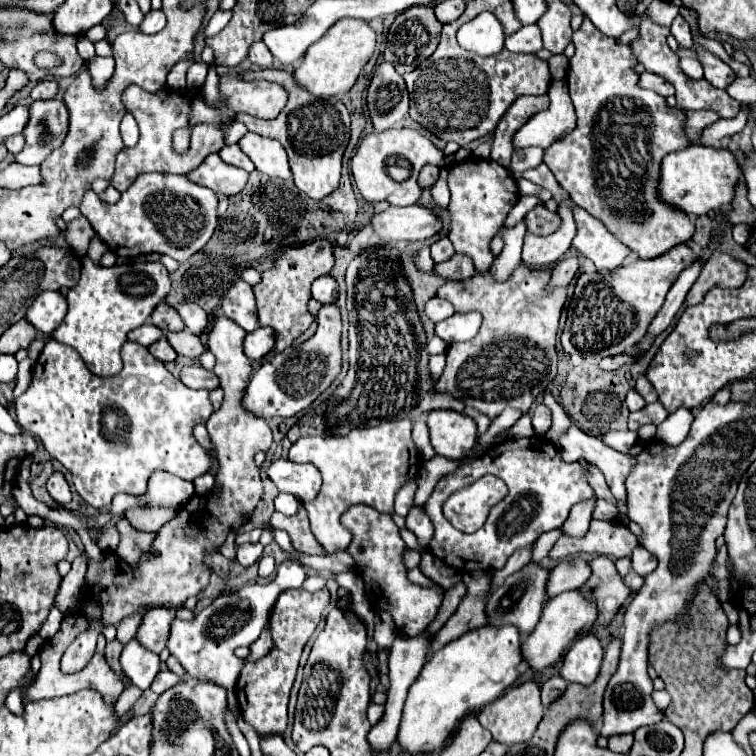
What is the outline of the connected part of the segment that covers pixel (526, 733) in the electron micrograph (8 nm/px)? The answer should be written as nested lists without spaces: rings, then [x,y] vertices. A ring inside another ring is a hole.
[[[528,681],[528,683],[522,683],[518,687],[508,689],[502,697],[498,697],[490,705],[486,705],[478,713],[478,721],[484,729],[488,729],[492,733],[494,741],[512,747],[516,743],[524,743],[528,739],[532,739],[542,715],[544,715],[544,707],[540,703],[540,687],[534,681]]]

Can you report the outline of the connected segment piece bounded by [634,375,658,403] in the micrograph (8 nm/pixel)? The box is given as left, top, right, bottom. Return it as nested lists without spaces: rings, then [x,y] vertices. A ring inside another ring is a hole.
[[[640,375],[640,377],[636,379],[634,389],[636,389],[644,399],[646,399],[646,403],[654,403],[654,401],[658,399],[658,395],[654,393],[654,387],[652,387],[652,383],[648,381],[648,377],[646,377],[646,375]]]

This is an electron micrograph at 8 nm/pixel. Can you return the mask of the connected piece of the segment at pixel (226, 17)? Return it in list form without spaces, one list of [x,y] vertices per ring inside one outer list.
[[[216,11],[216,13],[210,17],[208,25],[204,27],[204,37],[216,35],[216,33],[230,21],[230,15],[232,15],[232,11]]]

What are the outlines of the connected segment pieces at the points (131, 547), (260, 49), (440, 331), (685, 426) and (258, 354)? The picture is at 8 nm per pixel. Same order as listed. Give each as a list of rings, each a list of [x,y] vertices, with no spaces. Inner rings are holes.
[[[124,515],[116,521],[116,529],[120,533],[120,545],[116,549],[118,555],[124,561],[128,561],[128,563],[136,563],[138,557],[140,557],[140,553],[144,553],[150,547],[154,535],[132,527],[130,521]]]
[[[258,41],[250,47],[250,53],[248,53],[248,59],[256,65],[256,67],[272,67],[274,65],[274,59],[272,59],[272,53],[268,51],[268,47]]]
[[[454,313],[452,317],[436,323],[436,335],[442,337],[446,343],[468,341],[478,333],[480,323],[480,313]]]
[[[680,407],[657,427],[656,439],[671,446],[679,445],[687,437],[693,420],[693,413]]]
[[[258,327],[244,337],[244,353],[248,359],[262,359],[274,347],[274,331],[270,327]]]

